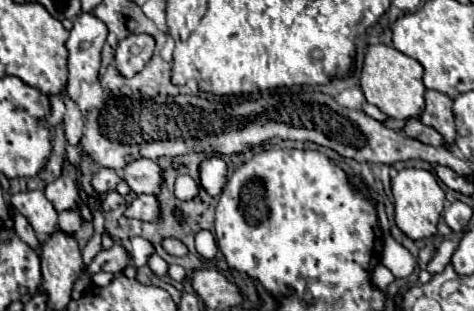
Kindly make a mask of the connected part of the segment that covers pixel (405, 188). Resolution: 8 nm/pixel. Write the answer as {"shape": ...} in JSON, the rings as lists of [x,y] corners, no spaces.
{"shape":[[[404,168],[392,178],[392,196],[394,196],[394,218],[398,228],[412,240],[432,238],[436,234],[436,224],[444,212],[444,190],[438,186],[436,178],[422,168]]]}

